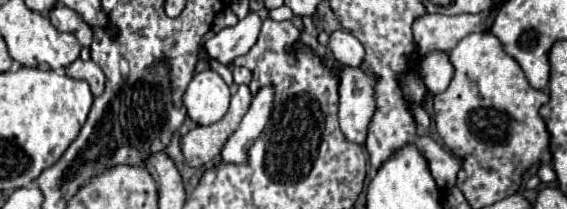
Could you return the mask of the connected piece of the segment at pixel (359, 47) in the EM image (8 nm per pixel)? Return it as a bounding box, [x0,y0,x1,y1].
[329,30,365,68]

